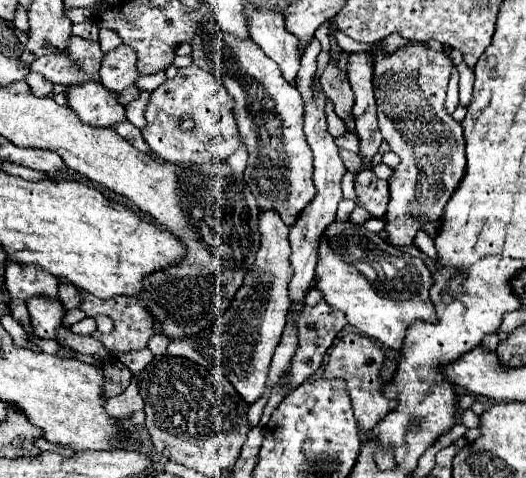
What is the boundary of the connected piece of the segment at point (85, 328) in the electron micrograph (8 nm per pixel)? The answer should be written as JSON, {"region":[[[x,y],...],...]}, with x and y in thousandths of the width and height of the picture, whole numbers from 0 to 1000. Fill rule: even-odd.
{"region":[[[163,663],[163,667],[156,667],[152,676],[137,680],[133,692],[137,692],[137,697],[148,697],[148,701],[171,701],[171,697],[183,692],[183,676],[179,676],[179,667],[167,667],[167,663]]]}

